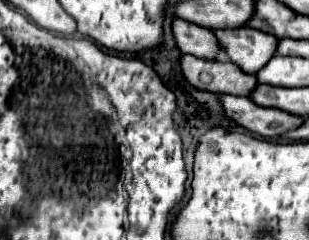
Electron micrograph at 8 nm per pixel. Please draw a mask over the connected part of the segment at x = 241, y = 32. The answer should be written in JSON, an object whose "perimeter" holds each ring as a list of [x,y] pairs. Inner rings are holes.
{"perimeter":[[[247,26],[213,30],[213,34],[227,58],[247,74],[255,74],[265,66],[273,56],[273,46],[277,46],[277,38]]]}

